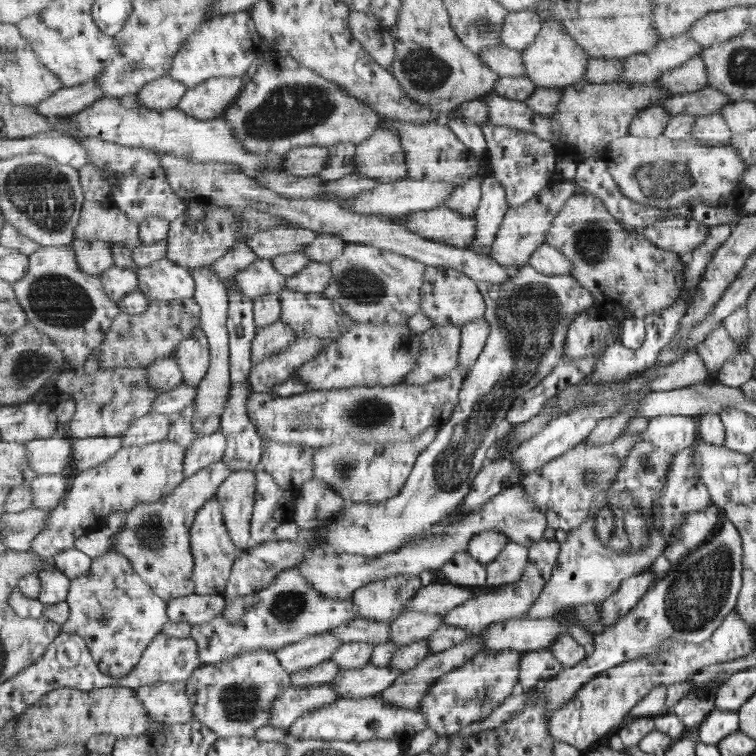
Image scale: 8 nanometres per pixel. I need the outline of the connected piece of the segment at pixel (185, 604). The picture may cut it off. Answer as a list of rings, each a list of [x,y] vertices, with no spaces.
[[[200,595],[175,598],[168,601],[168,615],[173,622],[188,622],[191,625],[215,620],[223,612],[228,599],[225,595]]]

